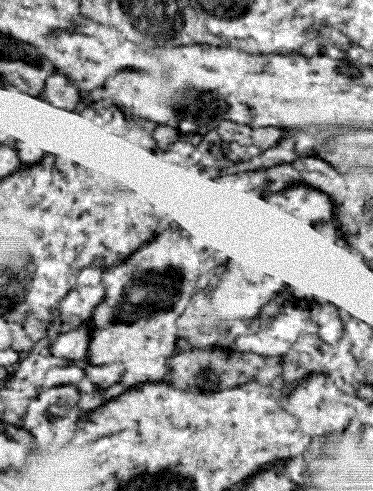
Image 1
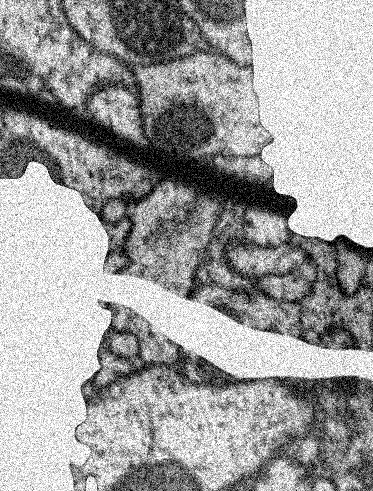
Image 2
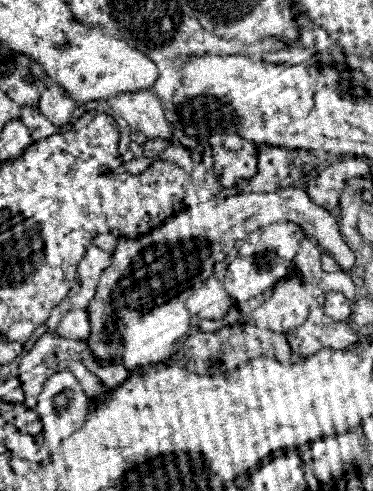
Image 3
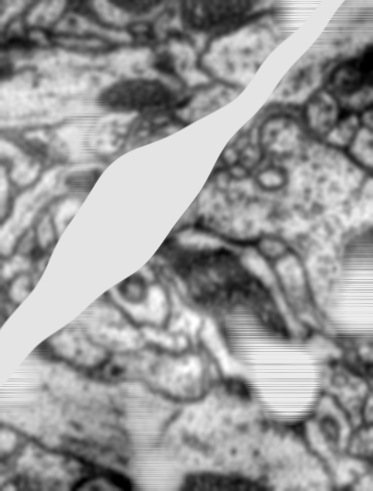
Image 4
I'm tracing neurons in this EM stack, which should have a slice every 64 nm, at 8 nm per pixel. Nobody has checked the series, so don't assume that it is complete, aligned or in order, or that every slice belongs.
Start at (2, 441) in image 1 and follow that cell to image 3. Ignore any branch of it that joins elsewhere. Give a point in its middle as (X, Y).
(63, 407)

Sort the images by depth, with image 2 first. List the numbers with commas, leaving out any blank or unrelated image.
2, 1, 3, 4

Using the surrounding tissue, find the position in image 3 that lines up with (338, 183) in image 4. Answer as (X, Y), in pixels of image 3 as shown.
(45, 172)

